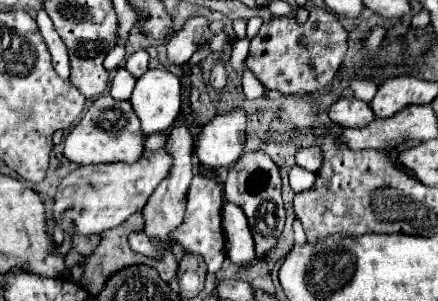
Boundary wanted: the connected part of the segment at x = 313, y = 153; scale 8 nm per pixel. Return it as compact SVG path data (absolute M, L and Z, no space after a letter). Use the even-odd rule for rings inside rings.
M306 148L306 150L298 150L296 152L296 164L304 170L310 172L318 172L322 166L322 150L320 148Z

